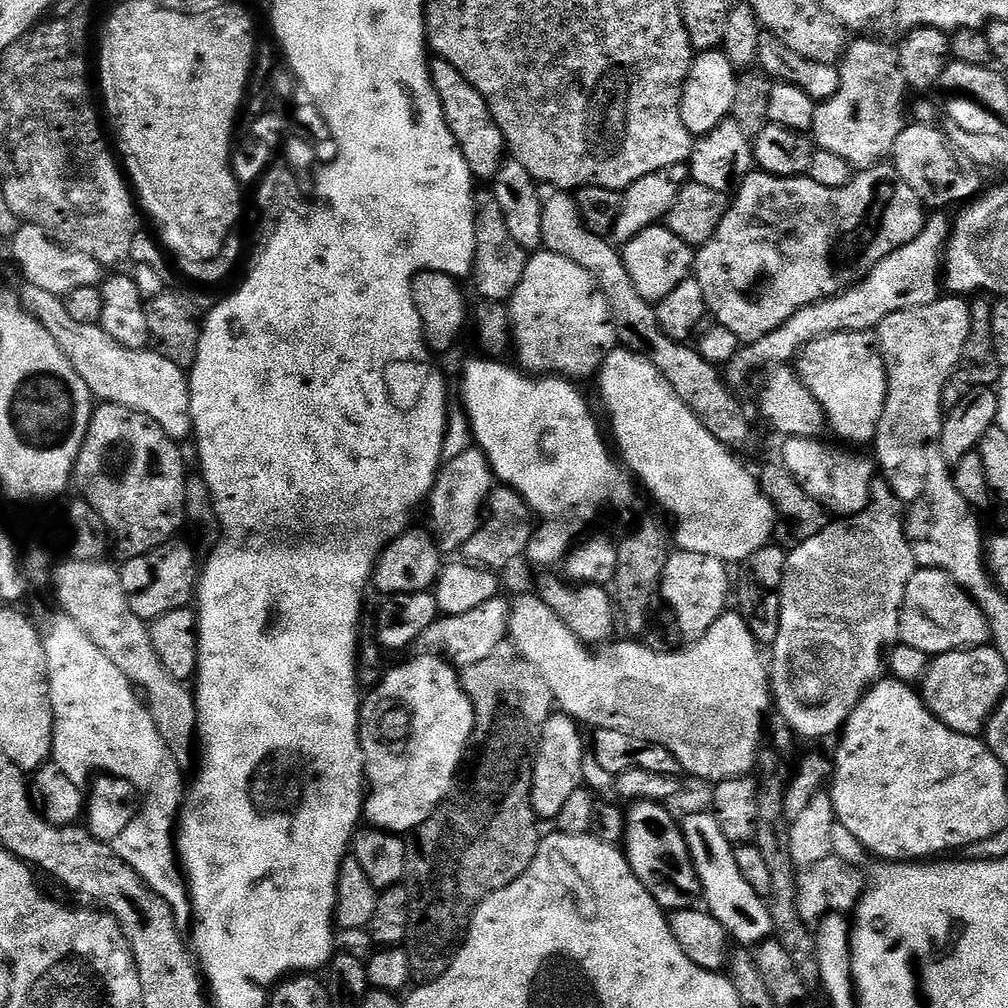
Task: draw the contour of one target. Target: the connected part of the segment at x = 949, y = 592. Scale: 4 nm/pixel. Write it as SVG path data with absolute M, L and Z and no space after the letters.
M920 568L910 578L900 611L899 643L914 646L914 650L922 650L929 658L935 658L943 652L985 647L991 638L984 611L972 601L968 591L957 586L947 574L933 568Z

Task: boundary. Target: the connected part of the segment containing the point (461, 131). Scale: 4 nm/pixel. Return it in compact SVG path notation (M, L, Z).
M436 58L431 61L430 67L434 90L442 102L446 122L462 150L462 158L466 158L466 166L470 166L477 181L495 181L500 167L506 162L506 145L502 130L498 130L492 121L490 106L486 106L482 94L478 94L478 90L474 90L474 86L470 86L470 82L466 82L466 78L462 78L462 74L450 66L450 62Z

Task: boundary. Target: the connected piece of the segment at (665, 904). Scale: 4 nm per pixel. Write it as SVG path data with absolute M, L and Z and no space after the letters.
M638 800L627 809L624 818L622 851L627 856L638 882L659 902L665 910L690 908L701 895L700 880L692 865L692 856L684 841L684 829L667 812L663 803L654 800Z

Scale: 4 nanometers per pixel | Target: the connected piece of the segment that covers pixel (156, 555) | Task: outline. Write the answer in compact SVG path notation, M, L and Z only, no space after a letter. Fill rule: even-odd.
M173 538L168 543L160 544L154 550L150 550L141 556L127 557L119 565L122 590L126 590L126 602L130 602L130 610L134 610L134 614L138 614L138 618L142 618L145 622L156 620L170 610L189 607L197 595L198 564L196 568L196 556L192 553L191 546L180 539Z

